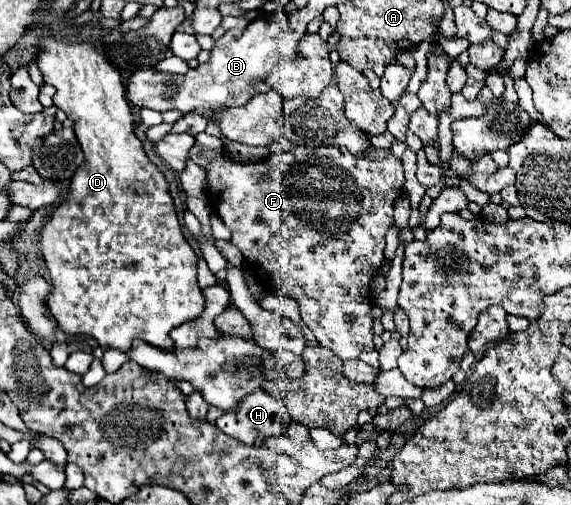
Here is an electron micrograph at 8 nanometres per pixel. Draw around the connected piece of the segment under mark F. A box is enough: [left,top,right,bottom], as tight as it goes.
[207,146,403,360]

